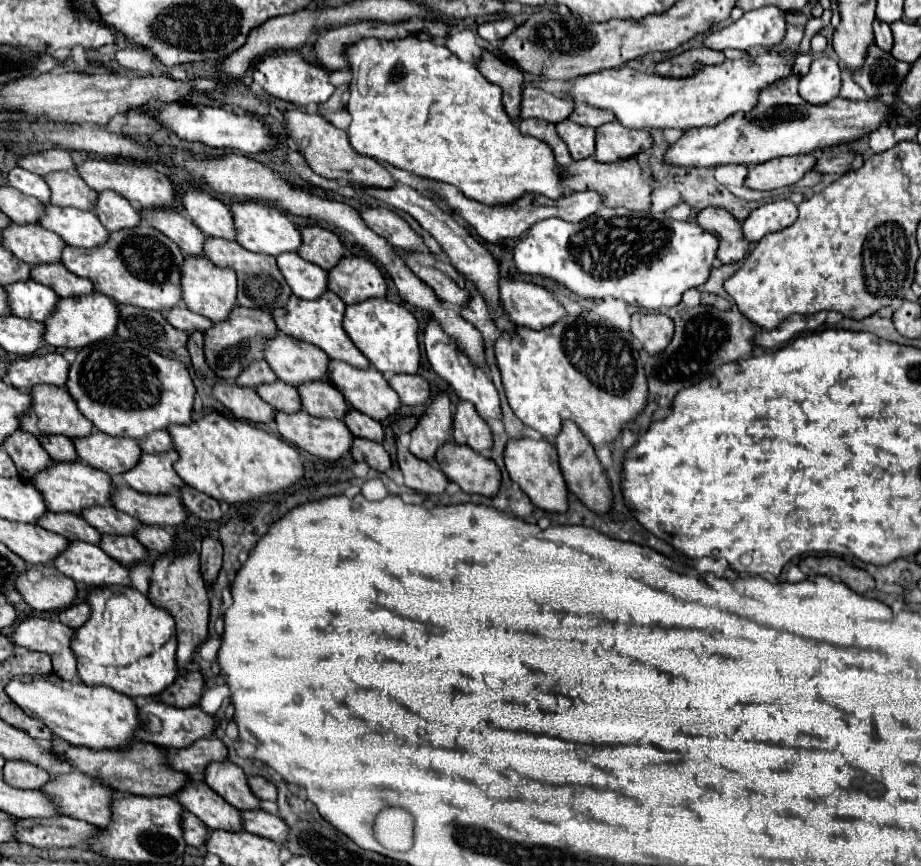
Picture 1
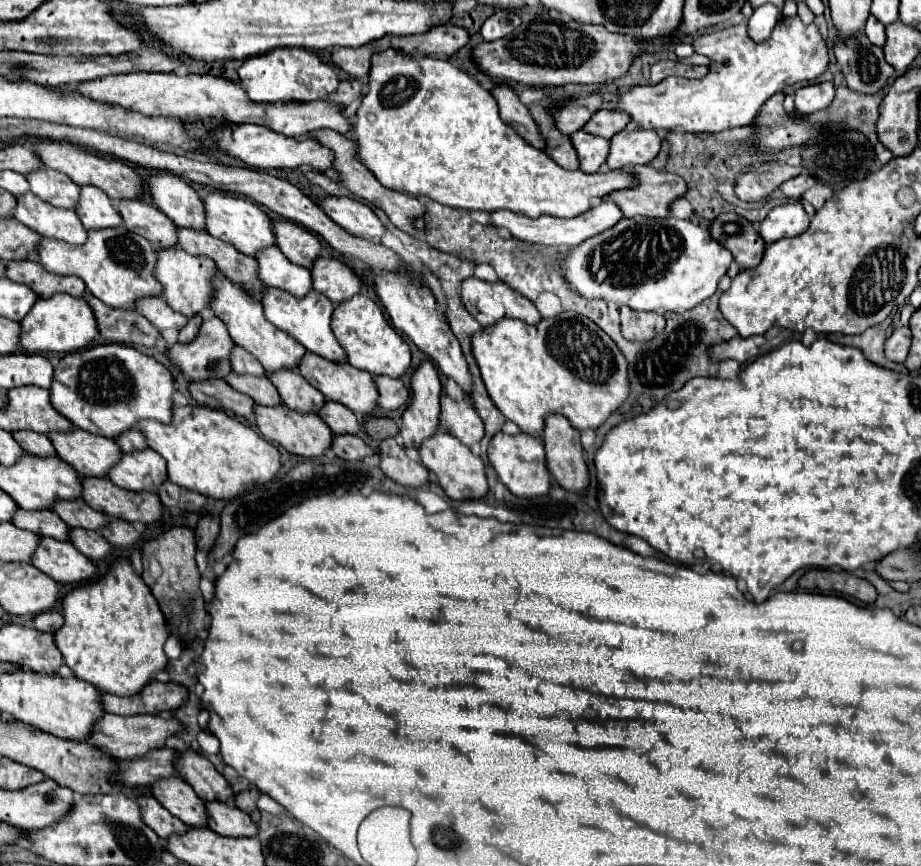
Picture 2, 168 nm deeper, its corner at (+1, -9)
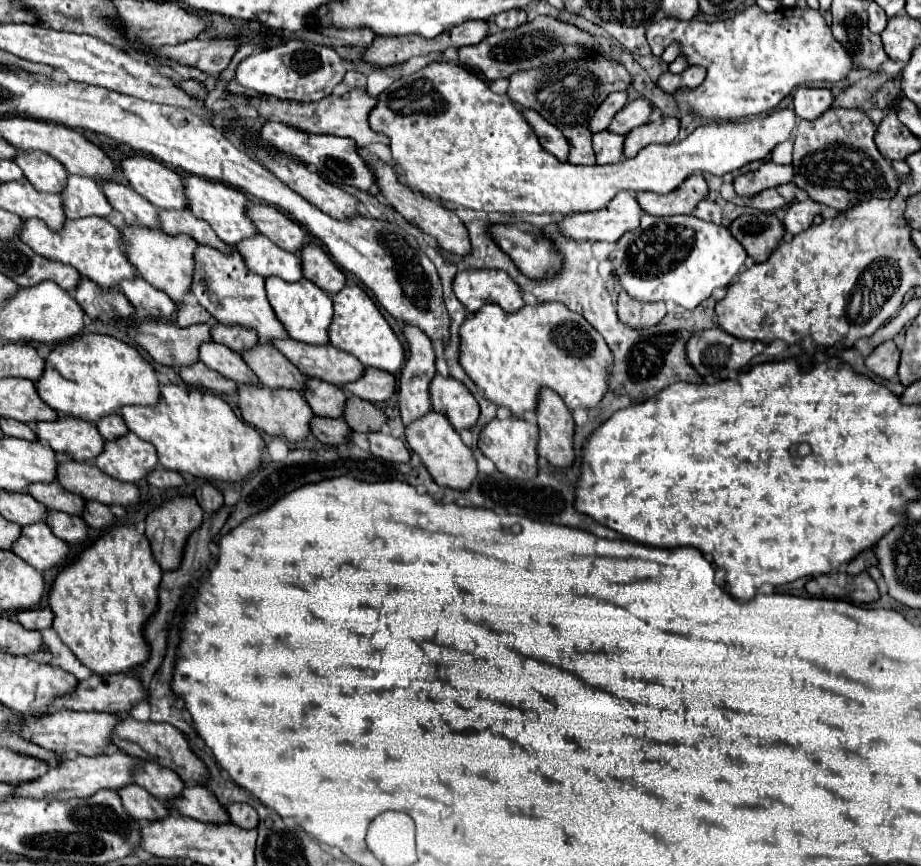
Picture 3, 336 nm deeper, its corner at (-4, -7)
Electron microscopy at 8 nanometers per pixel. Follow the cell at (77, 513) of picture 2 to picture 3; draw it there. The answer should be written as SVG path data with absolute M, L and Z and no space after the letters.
M57 481L55 483L31 483L27 493L31 493L31 497L43 503L47 509L55 509L55 511L63 511L71 515L81 515L83 503L85 503L79 495L69 493Z

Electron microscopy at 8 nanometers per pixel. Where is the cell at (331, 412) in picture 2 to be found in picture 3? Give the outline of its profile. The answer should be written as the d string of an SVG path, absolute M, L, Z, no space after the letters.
M311 377L305 383L303 397L315 415L333 417L333 419L343 415L343 407L347 401L345 393L337 385L325 383L321 379L311 379Z

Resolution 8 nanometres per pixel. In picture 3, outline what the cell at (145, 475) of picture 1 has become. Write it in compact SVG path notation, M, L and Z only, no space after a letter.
M131 431L119 439L105 441L101 455L95 457L95 467L113 479L137 483L145 479L157 465L157 453L151 443L143 443Z

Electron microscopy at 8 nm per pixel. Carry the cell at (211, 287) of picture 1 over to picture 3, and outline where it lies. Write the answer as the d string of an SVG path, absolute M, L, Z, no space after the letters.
M123 227L119 229L123 253L131 259L131 265L137 269L137 273L149 281L153 287L165 291L177 305L181 305L183 295L191 287L193 279L193 251L197 247L195 239L189 235L167 235L161 229L147 229L147 227Z

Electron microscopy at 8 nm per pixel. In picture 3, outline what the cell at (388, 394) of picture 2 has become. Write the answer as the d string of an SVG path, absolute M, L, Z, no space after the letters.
M365 367L363 375L357 381L341 385L341 389L349 391L365 401L381 403L381 401L387 401L395 393L395 385L397 385L395 375L375 369L375 367Z

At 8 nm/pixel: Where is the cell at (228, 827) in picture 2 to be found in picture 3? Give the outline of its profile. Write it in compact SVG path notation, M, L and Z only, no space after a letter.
M199 785L185 787L183 795L179 795L175 803L165 803L165 807L203 823L229 823L225 807L219 805L213 793Z

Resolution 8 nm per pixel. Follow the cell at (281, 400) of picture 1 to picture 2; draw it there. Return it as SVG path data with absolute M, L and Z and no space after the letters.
M230 373L226 381L240 393L246 393L254 399L254 403L264 405L264 407L274 407L282 405L282 399L278 397L278 389L274 389L272 381L268 377L240 377Z

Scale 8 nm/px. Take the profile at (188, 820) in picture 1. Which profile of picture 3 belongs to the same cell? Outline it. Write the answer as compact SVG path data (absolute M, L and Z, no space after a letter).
M135 783L117 789L117 793L121 795L125 811L131 813L137 821L157 821L169 815L169 809L159 799Z

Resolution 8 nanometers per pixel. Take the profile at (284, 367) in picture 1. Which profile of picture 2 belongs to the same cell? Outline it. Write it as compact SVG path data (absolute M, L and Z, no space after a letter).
M218 277L214 281L214 287L216 287L216 297L214 297L210 309L228 325L230 337L234 339L234 343L238 347L252 353L262 363L262 367L270 373L276 373L282 369L298 369L302 357L306 355L306 349L302 349L302 345L298 345L298 341L294 341L286 333L276 329L272 323L268 323L262 313L260 303L250 301L250 297L226 277Z

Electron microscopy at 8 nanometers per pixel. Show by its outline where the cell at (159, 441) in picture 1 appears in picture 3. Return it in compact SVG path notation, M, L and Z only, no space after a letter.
M117 413L115 415L109 415L107 419L99 419L97 429L101 431L101 437L103 439L115 439L115 437L125 435L129 431L127 425L123 423L123 419Z

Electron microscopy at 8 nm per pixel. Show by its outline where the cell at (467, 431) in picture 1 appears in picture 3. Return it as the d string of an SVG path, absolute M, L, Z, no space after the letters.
M435 373L429 385L429 395L433 411L447 415L447 419L457 431L475 425L479 417L479 405L475 397L469 393L469 389L457 379Z

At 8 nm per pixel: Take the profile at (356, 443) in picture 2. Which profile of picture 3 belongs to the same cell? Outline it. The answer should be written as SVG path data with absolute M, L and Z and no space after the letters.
M313 417L309 423L309 429L325 445L343 445L349 435L349 427L347 423L343 423L343 419Z

